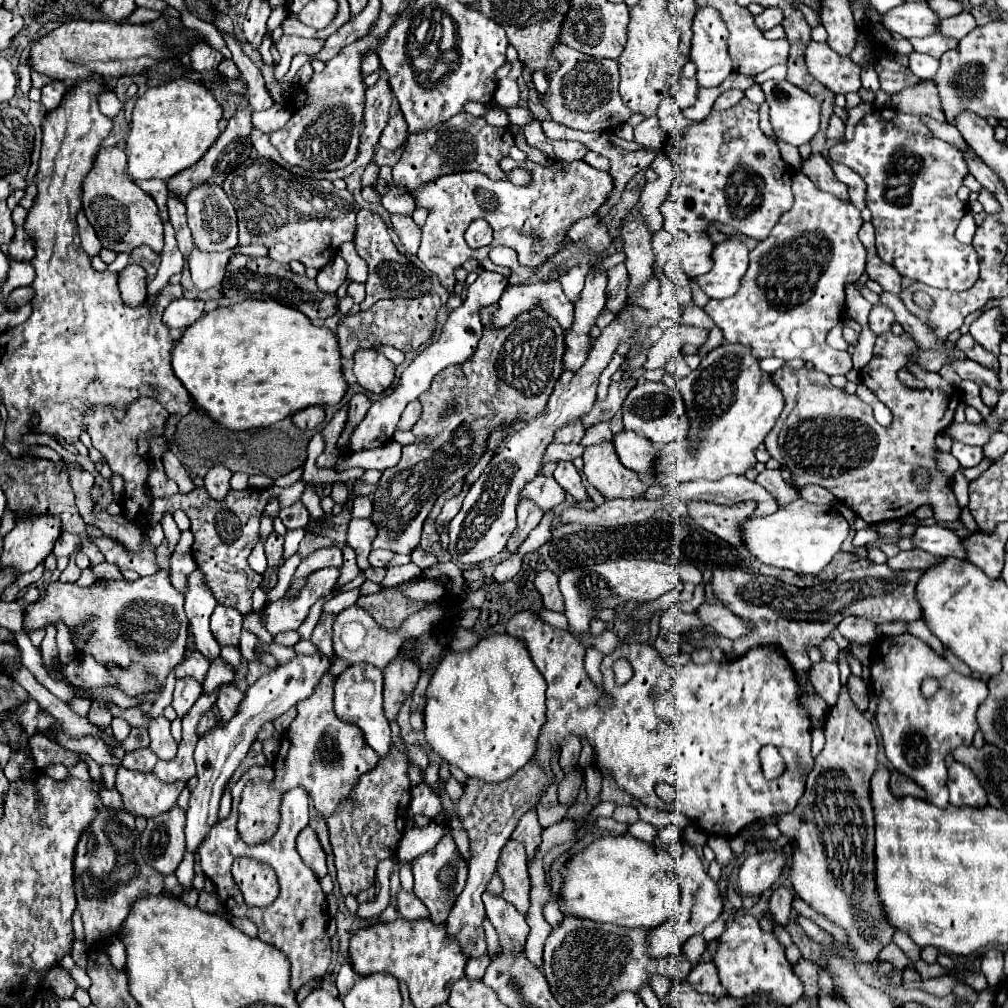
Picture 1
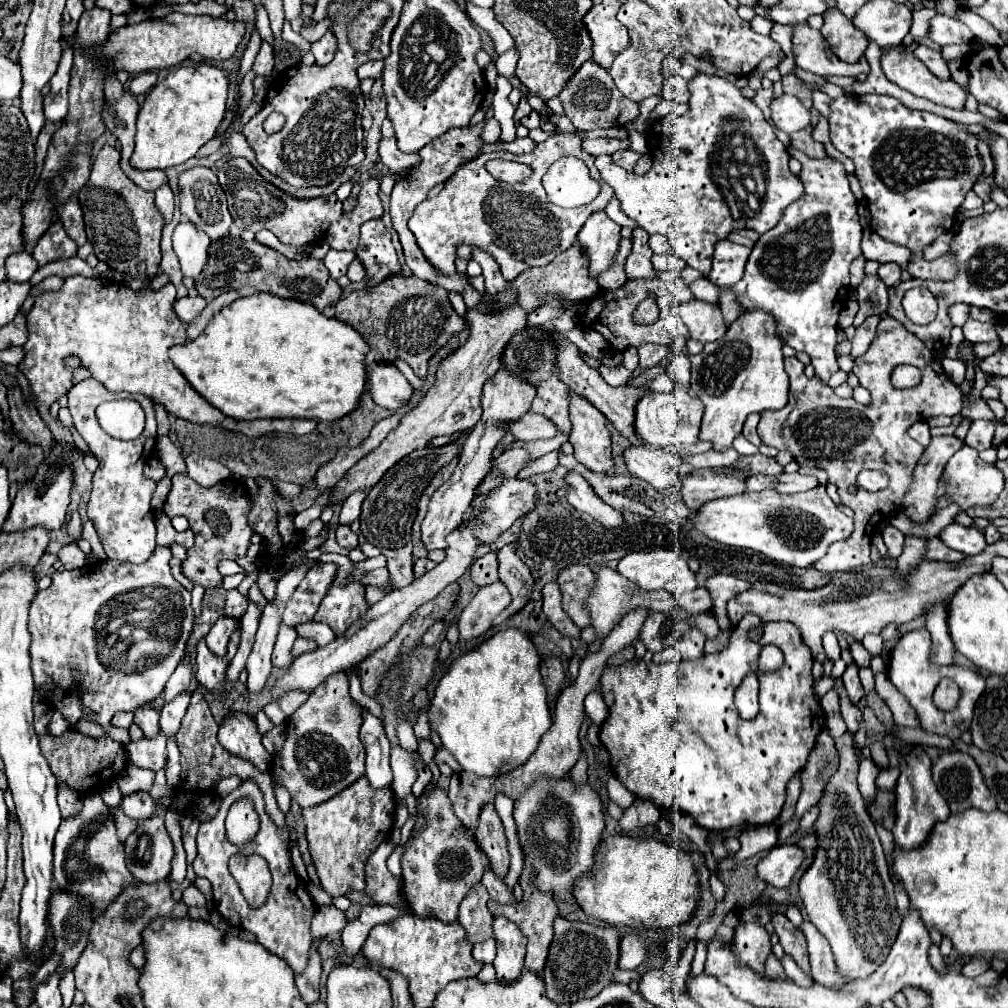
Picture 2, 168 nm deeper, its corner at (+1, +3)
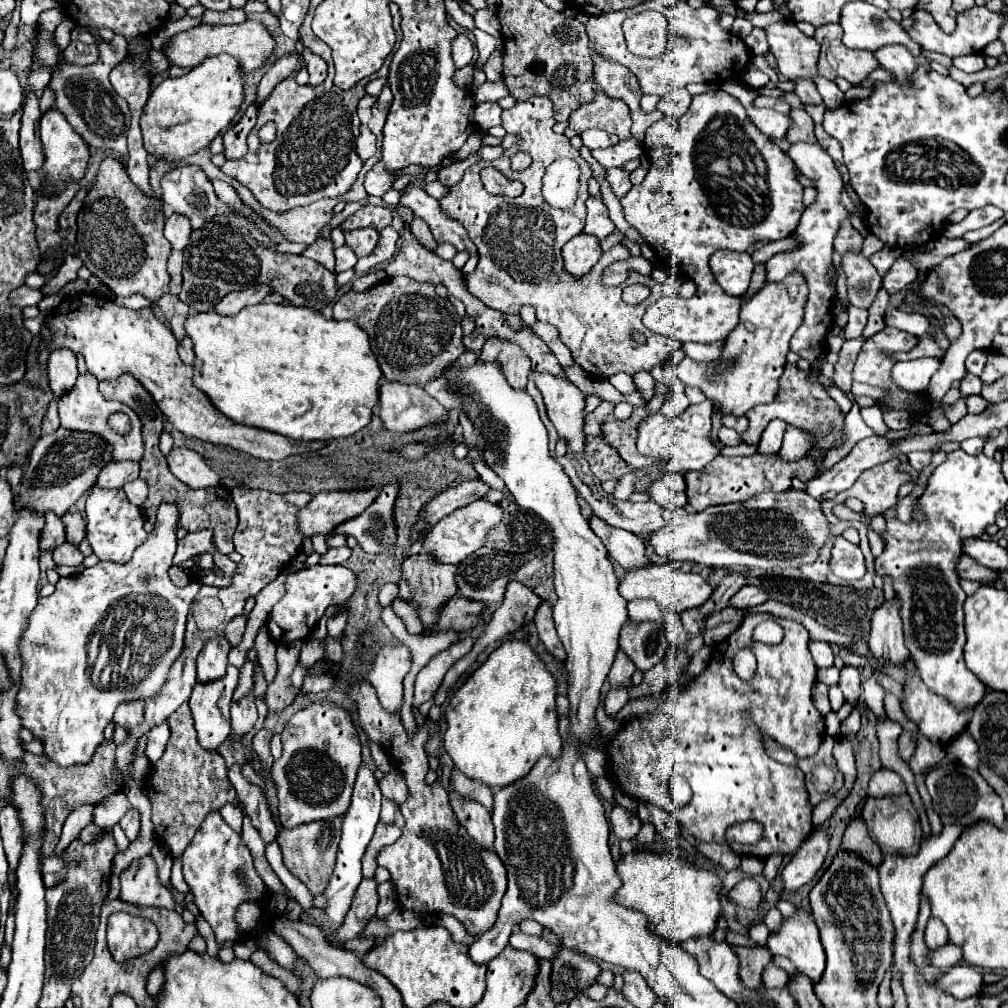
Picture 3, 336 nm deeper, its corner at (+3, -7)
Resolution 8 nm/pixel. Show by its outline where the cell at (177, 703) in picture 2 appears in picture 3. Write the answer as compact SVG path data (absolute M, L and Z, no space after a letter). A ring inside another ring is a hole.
M162 722L160 726L152 728L148 734L148 744L146 744L146 758L156 764L160 754L166 750L166 742L170 738L170 726L168 722Z

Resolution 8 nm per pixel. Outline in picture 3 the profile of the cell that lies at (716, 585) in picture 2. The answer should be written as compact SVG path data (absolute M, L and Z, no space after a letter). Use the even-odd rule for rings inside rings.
M742 586L742 590L738 590L738 594L734 594L734 598L730 598L730 606L734 608L750 608L756 604L762 604L768 600L768 594L756 586Z

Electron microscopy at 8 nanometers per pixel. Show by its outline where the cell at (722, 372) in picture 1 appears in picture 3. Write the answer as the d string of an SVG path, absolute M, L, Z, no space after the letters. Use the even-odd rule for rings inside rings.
M790 274L778 284L764 284L742 308L740 324L726 338L720 358L714 362L690 362L684 358L676 370L686 386L698 386L702 394L718 404L718 414L746 416L758 404L774 402L778 396L778 380L782 376L790 338L802 324L808 288L800 274Z

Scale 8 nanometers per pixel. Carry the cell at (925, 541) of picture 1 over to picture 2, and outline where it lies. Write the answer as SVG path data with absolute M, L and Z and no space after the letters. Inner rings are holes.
M952 522L950 526L944 528L944 532L940 534L940 538L944 540L944 544L948 544L952 550L958 550L966 556L974 556L980 554L986 548L986 538L984 532L978 530L976 526L962 526Z

